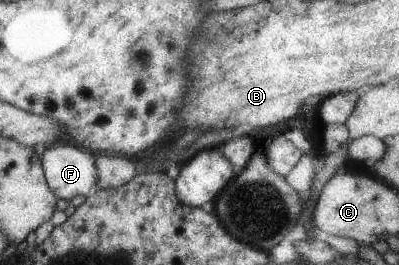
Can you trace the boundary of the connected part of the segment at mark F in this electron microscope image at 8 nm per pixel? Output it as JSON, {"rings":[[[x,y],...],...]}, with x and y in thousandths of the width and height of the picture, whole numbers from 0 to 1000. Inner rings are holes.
{"rings":[[[143,532],[103,596],[123,717],[145,751],[218,740],[243,702],[241,585],[173,536]]]}

